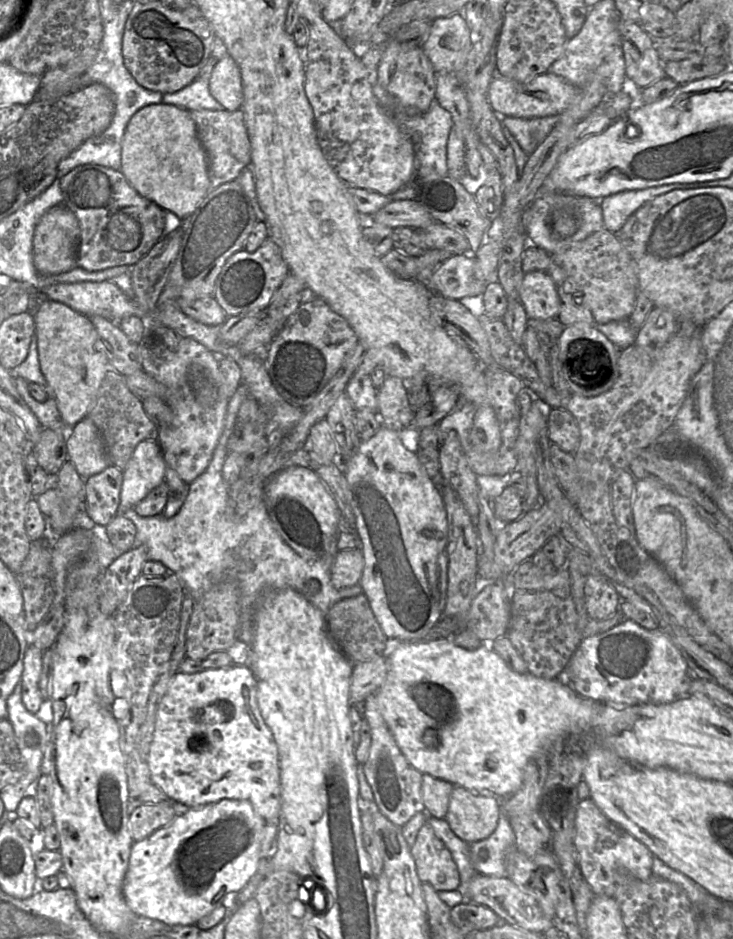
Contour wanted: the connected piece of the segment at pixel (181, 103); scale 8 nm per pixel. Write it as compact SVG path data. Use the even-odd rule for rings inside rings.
M197 77L178 91L165 93L162 103L175 105L188 111L224 110L224 107L210 93L209 78L202 77Z

